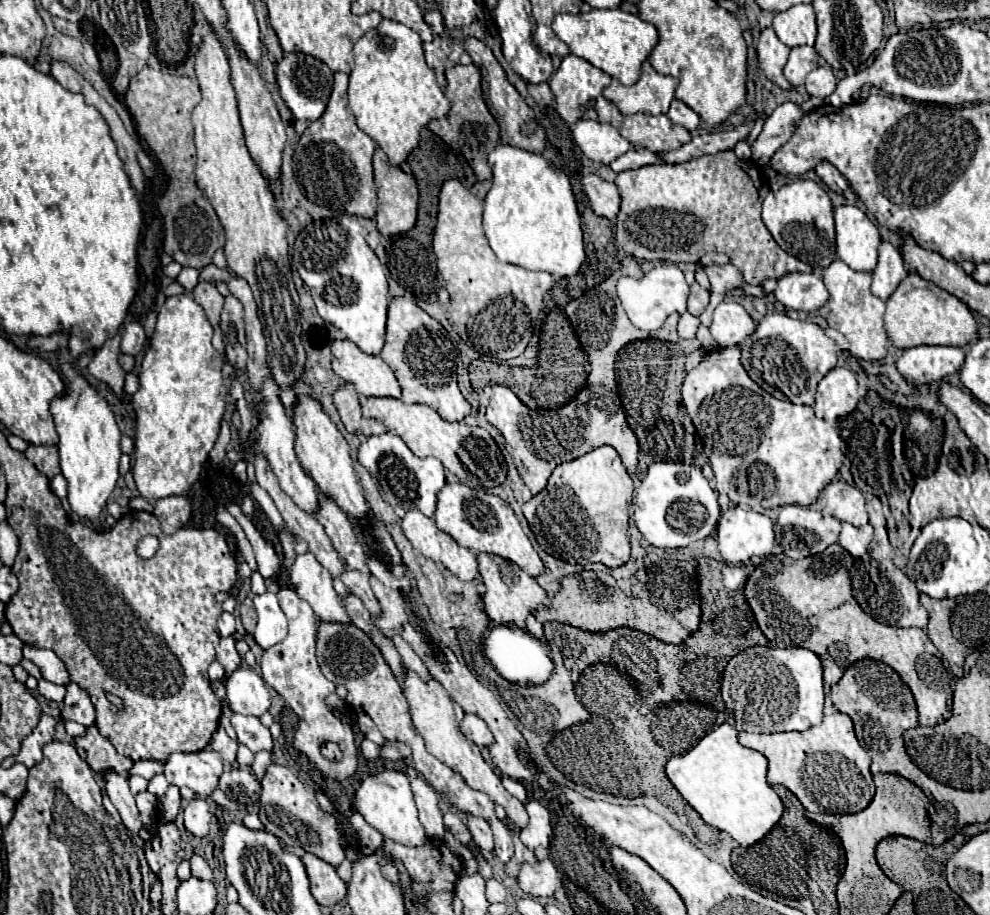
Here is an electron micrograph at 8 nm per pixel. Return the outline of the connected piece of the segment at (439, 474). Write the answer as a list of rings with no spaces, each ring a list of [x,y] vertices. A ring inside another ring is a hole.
[[[384,432],[380,436],[366,438],[358,448],[358,462],[370,472],[370,476],[380,484],[382,498],[388,504],[398,504],[404,510],[420,510],[426,516],[434,516],[436,510],[436,494],[444,486],[444,466],[434,456],[418,458],[400,436],[394,432]]]

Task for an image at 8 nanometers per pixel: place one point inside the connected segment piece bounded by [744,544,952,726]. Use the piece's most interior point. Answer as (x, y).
(808, 603)

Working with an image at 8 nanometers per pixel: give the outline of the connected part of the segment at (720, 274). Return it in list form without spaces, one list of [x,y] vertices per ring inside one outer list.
[[[726,264],[726,266],[708,266],[706,268],[706,274],[708,274],[708,280],[710,280],[710,304],[708,308],[700,314],[700,322],[704,326],[710,324],[712,320],[712,312],[714,308],[726,298],[726,294],[732,290],[732,288],[738,288],[744,284],[742,280],[742,274],[732,266],[732,264]]]

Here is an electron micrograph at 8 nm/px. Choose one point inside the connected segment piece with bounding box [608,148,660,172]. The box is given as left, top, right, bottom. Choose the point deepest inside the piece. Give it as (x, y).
(637, 157)

